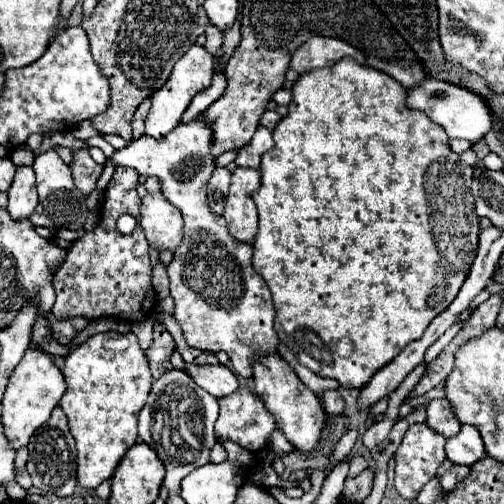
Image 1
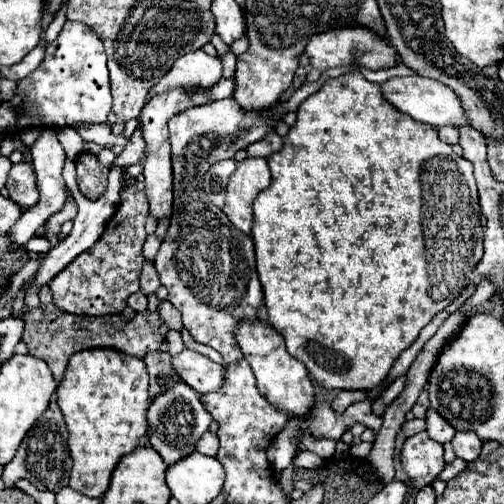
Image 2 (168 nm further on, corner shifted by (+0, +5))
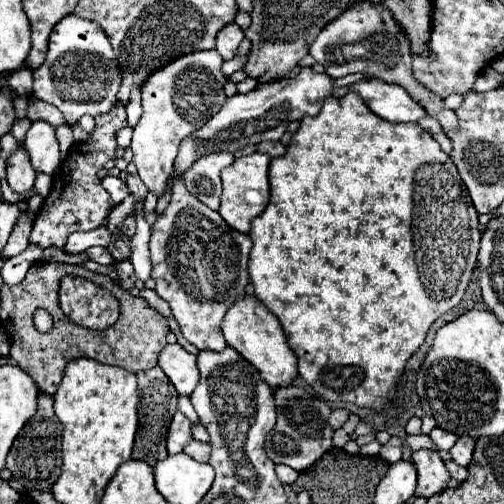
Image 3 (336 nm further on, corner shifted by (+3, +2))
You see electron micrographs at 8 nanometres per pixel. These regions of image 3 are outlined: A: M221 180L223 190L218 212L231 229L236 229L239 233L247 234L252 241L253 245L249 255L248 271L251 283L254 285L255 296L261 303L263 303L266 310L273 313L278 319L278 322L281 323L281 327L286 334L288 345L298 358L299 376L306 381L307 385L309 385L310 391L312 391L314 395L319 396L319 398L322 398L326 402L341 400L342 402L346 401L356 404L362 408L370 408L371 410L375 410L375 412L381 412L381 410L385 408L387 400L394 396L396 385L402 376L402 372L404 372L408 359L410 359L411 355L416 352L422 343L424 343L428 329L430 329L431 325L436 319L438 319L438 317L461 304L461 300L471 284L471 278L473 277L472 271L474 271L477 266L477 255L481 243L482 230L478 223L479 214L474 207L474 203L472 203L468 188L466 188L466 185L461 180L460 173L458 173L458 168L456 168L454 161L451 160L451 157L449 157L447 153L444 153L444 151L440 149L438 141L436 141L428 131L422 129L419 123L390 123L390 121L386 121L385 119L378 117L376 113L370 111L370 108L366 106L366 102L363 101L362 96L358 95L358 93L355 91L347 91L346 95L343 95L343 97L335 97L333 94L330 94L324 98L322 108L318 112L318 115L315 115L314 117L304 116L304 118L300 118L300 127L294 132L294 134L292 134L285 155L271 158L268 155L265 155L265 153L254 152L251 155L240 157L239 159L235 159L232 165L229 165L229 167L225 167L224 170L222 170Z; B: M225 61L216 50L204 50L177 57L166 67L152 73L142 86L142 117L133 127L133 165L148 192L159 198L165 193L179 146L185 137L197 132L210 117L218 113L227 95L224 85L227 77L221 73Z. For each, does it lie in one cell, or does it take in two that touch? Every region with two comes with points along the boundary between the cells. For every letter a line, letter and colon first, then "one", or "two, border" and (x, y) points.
A: two, border (271, 158), (268, 166), (269, 199), (263, 210), (250, 222), (247, 234)
B: one

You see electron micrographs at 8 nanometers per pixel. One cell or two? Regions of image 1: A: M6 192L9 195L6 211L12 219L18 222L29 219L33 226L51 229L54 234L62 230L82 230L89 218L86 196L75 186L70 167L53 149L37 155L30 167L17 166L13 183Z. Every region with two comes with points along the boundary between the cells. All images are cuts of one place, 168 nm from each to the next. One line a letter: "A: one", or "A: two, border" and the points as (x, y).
A: two, border (32, 166), (38, 202), (28, 218)

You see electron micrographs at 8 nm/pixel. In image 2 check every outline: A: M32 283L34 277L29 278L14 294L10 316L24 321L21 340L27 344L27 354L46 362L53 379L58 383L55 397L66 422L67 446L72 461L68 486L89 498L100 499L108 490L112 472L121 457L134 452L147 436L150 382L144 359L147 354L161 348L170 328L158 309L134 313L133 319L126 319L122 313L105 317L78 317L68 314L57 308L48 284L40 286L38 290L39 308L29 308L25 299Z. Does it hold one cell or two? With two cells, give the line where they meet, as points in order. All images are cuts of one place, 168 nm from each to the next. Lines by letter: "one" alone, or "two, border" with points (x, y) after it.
A: two, border (143, 359), (127, 356), (109, 348), (82, 349), (67, 360), (64, 374), (58, 383)

